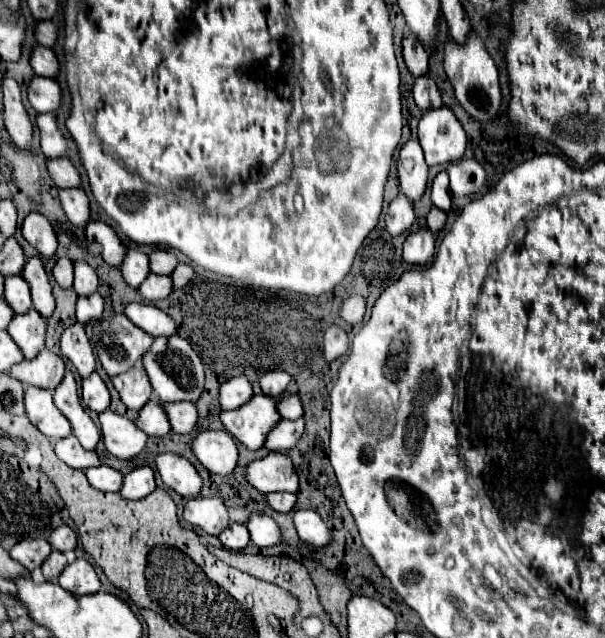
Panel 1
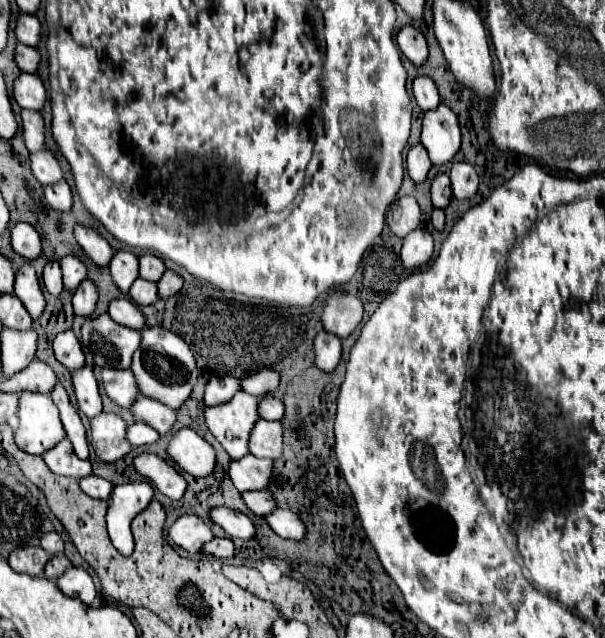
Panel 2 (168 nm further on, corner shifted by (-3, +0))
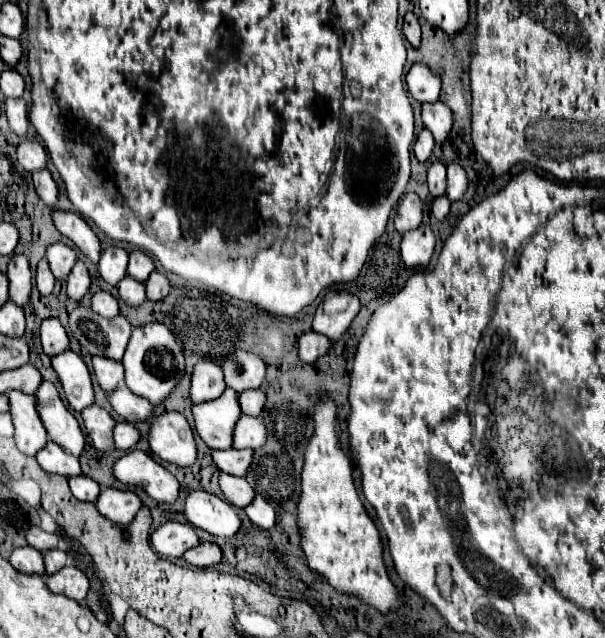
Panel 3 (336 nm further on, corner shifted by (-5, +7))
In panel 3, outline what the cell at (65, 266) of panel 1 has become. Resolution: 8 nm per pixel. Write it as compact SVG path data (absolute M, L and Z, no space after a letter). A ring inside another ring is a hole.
M40 260L38 262L38 268L36 268L36 288L38 288L38 292L42 294L42 296L48 296L50 292L52 292L52 288L54 288L54 276L52 276L52 272L50 272L50 268L48 268L48 264L46 264L46 260Z

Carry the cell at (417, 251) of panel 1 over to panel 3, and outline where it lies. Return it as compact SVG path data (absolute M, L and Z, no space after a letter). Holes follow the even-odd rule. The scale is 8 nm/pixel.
M418 226L402 236L400 256L408 268L426 268L432 260L436 236L428 226Z

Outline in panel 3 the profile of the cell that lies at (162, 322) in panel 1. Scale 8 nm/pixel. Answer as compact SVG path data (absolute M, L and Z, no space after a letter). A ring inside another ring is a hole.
M98 290L96 294L92 294L92 300L90 300L90 308L104 316L104 318L114 318L114 316L120 316L120 310L118 310L118 300L114 296L110 296L108 292L102 292Z

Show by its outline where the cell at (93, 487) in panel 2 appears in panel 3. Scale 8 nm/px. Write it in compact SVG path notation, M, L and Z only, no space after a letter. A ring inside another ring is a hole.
M88 476L68 478L68 486L70 486L72 494L82 502L94 502L98 498L98 494L100 494L100 486Z

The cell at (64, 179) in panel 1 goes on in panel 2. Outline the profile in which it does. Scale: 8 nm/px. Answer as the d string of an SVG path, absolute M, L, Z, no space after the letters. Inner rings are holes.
M50 151L32 153L30 161L32 161L32 173L42 185L58 183L64 179L64 171L62 171L58 159Z

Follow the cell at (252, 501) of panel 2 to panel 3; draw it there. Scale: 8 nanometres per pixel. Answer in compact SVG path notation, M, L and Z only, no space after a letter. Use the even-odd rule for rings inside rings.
M220 474L218 486L220 486L224 498L238 508L246 508L254 498L254 490L250 488L250 484L244 478L236 478L236 476L230 476L230 474Z

